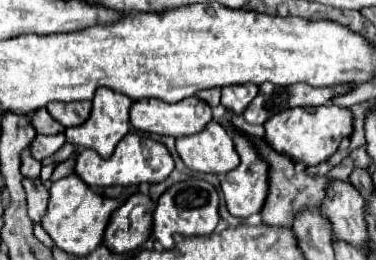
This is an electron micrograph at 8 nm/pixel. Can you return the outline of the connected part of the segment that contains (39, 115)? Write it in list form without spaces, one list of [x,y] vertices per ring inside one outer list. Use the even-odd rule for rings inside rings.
[[[36,110],[36,114],[32,114],[32,124],[36,128],[38,134],[60,134],[64,132],[64,126],[60,126],[60,122],[56,122],[48,110]]]

